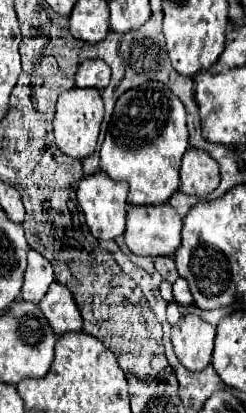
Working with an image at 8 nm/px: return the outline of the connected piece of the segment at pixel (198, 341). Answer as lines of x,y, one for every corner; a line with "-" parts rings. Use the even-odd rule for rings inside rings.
187,314
171,328
171,342
179,362
187,370
203,370
211,362
215,326
199,318
197,314

